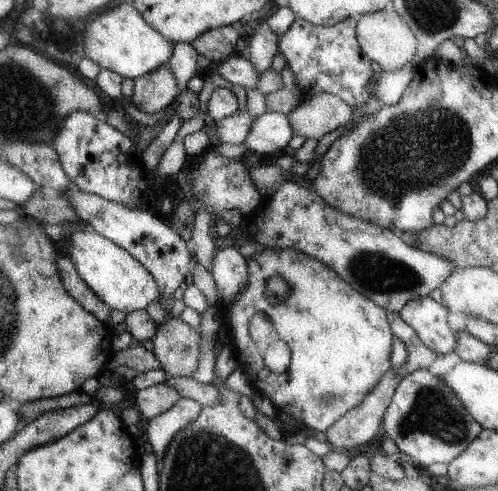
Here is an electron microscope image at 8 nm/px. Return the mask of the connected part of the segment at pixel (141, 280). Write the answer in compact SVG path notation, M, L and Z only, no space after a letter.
M77 231L69 238L69 258L77 270L81 280L96 294L109 310L117 310L125 314L143 310L151 302L159 301L159 288L155 278L143 268L143 265L129 256L123 248L111 240L94 232Z

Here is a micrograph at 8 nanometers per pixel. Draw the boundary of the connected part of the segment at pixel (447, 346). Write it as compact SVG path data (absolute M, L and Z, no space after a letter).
M428 295L419 296L417 298L411 298L399 310L398 315L401 320L410 326L415 334L419 337L419 340L427 346L431 352L437 352L438 354L447 354L453 351L455 348L455 342L457 342L456 332L449 328L447 320L448 308L441 303L433 301Z

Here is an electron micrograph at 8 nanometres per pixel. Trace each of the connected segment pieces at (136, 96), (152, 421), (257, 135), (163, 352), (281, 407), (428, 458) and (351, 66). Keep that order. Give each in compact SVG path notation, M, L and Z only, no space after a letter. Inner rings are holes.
M169 62L132 81L131 103L143 114L155 114L163 110L177 95L177 82L169 70Z
M179 398L169 410L154 416L148 420L144 438L151 445L152 453L155 456L157 469L161 466L161 458L167 450L167 444L171 438L185 428L189 422L199 416L202 406L191 399Z
M267 112L257 116L243 138L243 145L257 154L271 154L287 146L291 137L291 126L286 114Z
M170 316L165 324L156 327L151 342L153 344L152 353L159 361L160 368L169 377L190 377L197 370L197 360L199 360L199 334L196 329L185 324L179 316L177 318Z
M265 248L265 250L251 254L249 258L245 258L245 266L247 266L247 284L245 284L243 292L237 296L237 300L233 304L229 304L229 332L231 332L229 344L232 346L233 352L235 352L235 344L245 344L245 348L241 352L245 352L243 364L249 366L248 377L250 380L255 380L254 388L267 396L276 411L283 412L285 416L293 416L306 428L323 432L337 418L341 418L341 415L345 414L347 410L355 408L390 368L389 353L391 352L391 338L394 334L385 318L386 311L371 302L368 297L361 293L357 294L343 278L337 276L334 270L299 250ZM273 274L285 276L287 284L291 286L291 294L285 302L281 302L277 306L265 306L265 314L273 322L273 330L290 350L289 366L282 373L263 369L261 350L247 334L247 320L251 318L253 312L259 310L259 306L265 298L265 290L263 290L265 280L271 278Z
M427 369L414 370L397 383L382 422L383 436L393 440L399 455L407 455L415 466L426 467L434 462L447 464L461 454L482 429L459 398Z
M354 15L331 26L321 26L296 18L279 37L277 48L285 58L284 66L293 75L294 86L305 96L326 92L339 97L351 108L360 107L369 100L375 74L371 71L369 57L361 50L356 39L357 19Z

